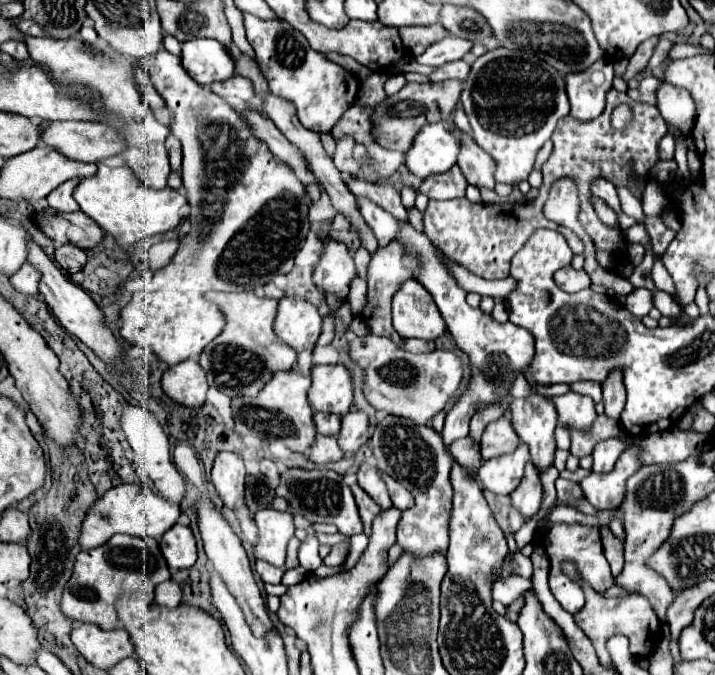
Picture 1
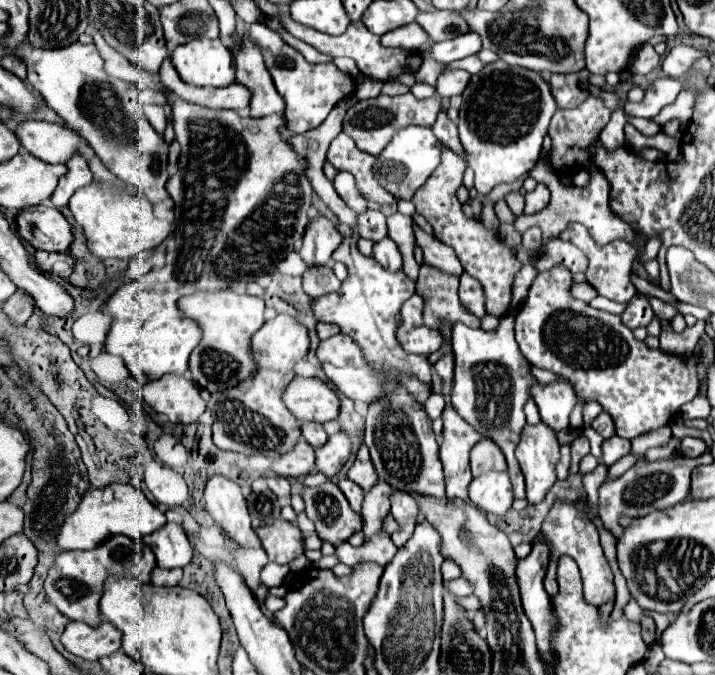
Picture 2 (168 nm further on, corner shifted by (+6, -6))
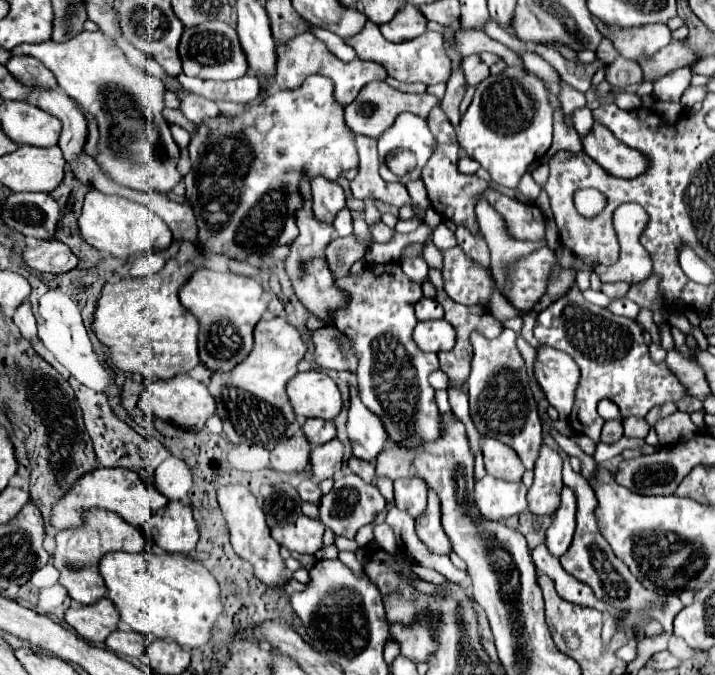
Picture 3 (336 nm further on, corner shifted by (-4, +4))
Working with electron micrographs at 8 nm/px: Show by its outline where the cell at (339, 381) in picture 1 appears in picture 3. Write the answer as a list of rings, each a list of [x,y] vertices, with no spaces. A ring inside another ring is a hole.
[[[320,370],[296,374],[286,390],[298,416],[334,420],[342,410],[342,396],[336,382]]]

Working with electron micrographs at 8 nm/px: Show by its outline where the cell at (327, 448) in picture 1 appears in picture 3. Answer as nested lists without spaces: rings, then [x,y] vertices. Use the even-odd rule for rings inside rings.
[[[298,432],[296,436],[278,444],[270,452],[270,462],[272,462],[272,468],[278,472],[286,472],[286,474],[302,472],[310,466],[310,452],[312,452],[312,446],[308,438],[302,432]]]

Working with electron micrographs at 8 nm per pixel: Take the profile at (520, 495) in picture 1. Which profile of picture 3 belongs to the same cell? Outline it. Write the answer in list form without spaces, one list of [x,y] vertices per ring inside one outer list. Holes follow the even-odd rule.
[[[504,328],[494,340],[484,338],[480,332],[472,332],[470,344],[474,348],[474,358],[468,376],[470,414],[482,436],[492,434],[500,442],[508,444],[520,456],[524,468],[532,470],[542,444],[542,424],[528,384],[524,358],[516,346],[516,338],[518,334],[508,328]]]

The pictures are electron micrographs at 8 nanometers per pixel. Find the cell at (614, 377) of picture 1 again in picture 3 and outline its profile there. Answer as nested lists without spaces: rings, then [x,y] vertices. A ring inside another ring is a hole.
[[[606,420],[602,428],[602,442],[618,442],[622,438],[622,422],[620,420]]]

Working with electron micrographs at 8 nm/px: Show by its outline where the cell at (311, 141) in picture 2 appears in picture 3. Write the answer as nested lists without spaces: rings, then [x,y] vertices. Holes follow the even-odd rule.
[[[376,222],[370,226],[370,232],[374,236],[374,242],[388,242],[390,236],[392,236],[392,230],[386,228],[382,222]]]

